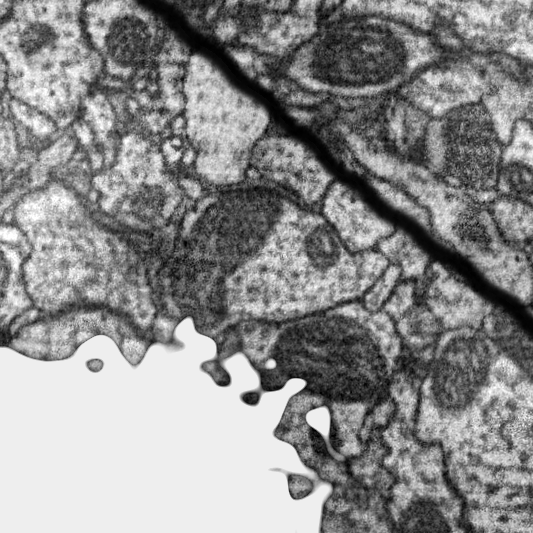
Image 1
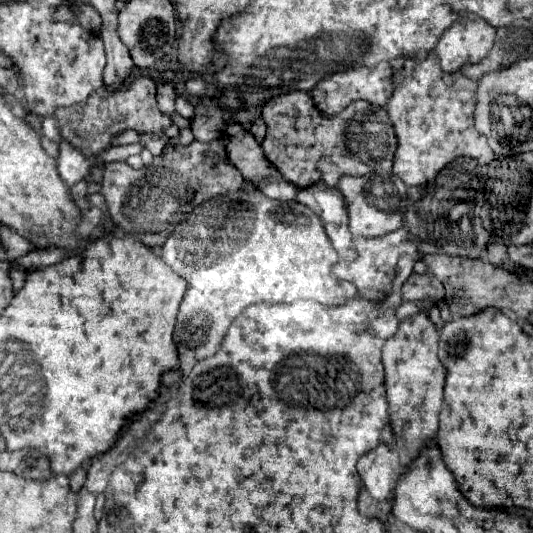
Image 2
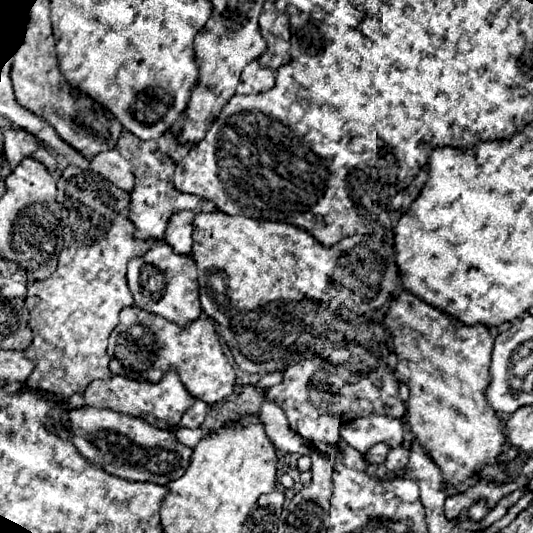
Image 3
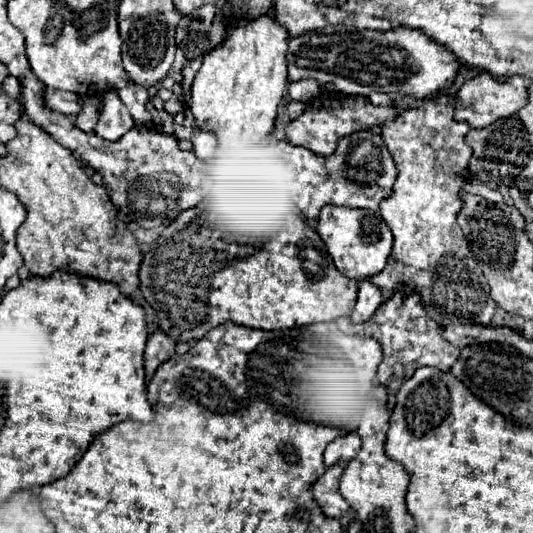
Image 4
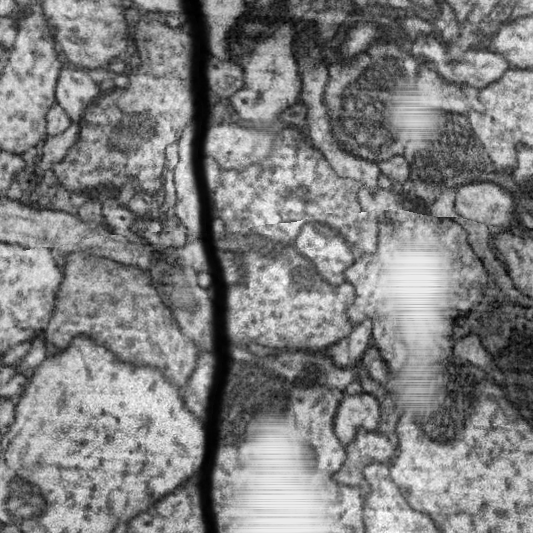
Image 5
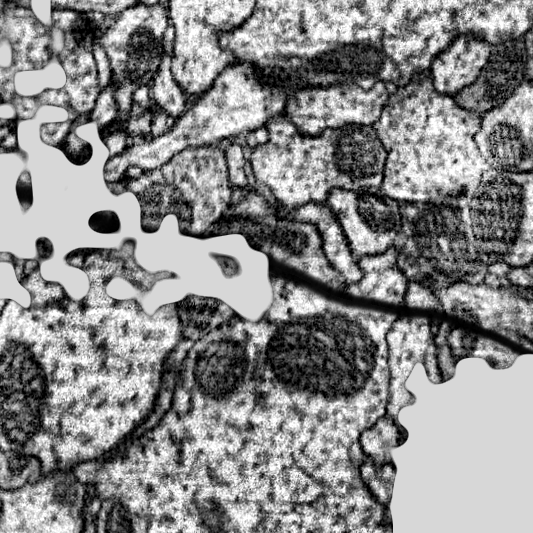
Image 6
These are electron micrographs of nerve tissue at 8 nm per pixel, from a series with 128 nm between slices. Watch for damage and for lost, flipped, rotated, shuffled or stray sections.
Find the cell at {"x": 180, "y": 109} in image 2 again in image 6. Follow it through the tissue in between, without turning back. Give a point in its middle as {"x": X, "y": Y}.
{"x": 169, "y": 95}

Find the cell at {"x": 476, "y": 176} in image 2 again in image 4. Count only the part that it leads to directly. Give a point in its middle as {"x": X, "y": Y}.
{"x": 431, "y": 258}

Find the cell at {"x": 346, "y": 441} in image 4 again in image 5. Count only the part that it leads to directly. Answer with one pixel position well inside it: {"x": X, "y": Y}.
{"x": 361, "y": 412}

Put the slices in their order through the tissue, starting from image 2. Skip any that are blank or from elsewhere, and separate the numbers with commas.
2, 6, 3, 4, 1, 5

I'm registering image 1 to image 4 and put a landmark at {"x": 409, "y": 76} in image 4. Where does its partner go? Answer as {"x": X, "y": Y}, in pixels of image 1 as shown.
{"x": 371, "y": 68}

